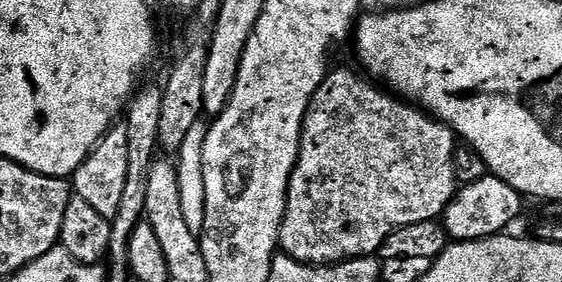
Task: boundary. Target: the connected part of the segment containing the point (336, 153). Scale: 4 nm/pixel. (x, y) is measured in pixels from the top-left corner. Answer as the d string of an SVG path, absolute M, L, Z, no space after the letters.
M333 70L322 86L316 90L312 104L304 118L304 128L300 134L300 159L292 171L292 180L288 183L288 209L284 214L284 224L280 230L279 250L299 263L309 265L335 265L346 263L349 259L372 257L379 252L383 243L398 229L406 225L418 225L418 221L439 220L445 209L456 198L458 178L456 171L456 148L458 136L447 123L425 113L419 106L413 105L387 90L379 91L371 78L363 79L356 71Z

